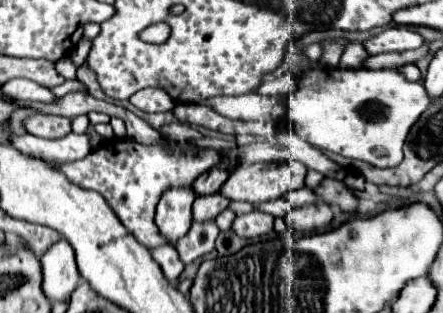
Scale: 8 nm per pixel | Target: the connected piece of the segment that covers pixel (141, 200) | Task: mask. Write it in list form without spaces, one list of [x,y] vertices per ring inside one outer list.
[[[123,136],[123,140],[103,140],[89,156],[73,162],[65,162],[59,166],[59,170],[77,186],[99,192],[111,210],[117,214],[117,218],[123,222],[123,226],[149,250],[171,244],[167,238],[159,232],[155,226],[155,206],[161,198],[161,192],[169,186],[179,184],[193,184],[201,172],[207,172],[221,160],[221,154],[213,148],[199,148],[191,142],[185,142],[181,148],[169,150],[161,144],[145,146],[129,136]]]

